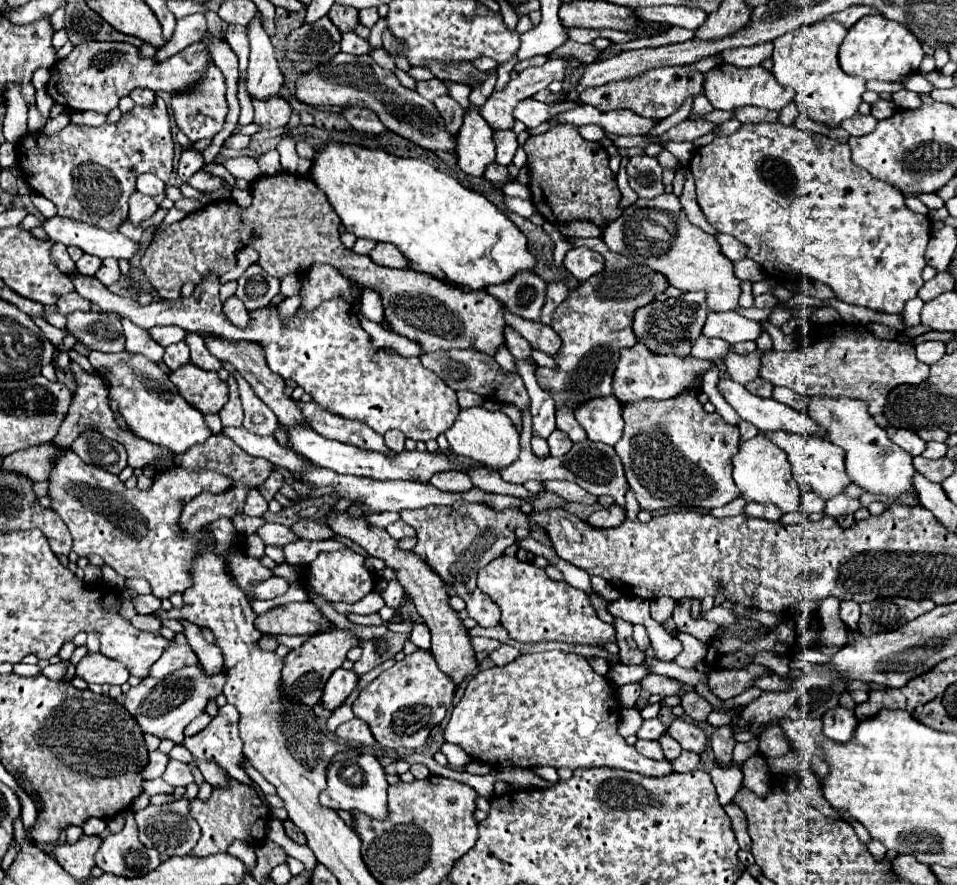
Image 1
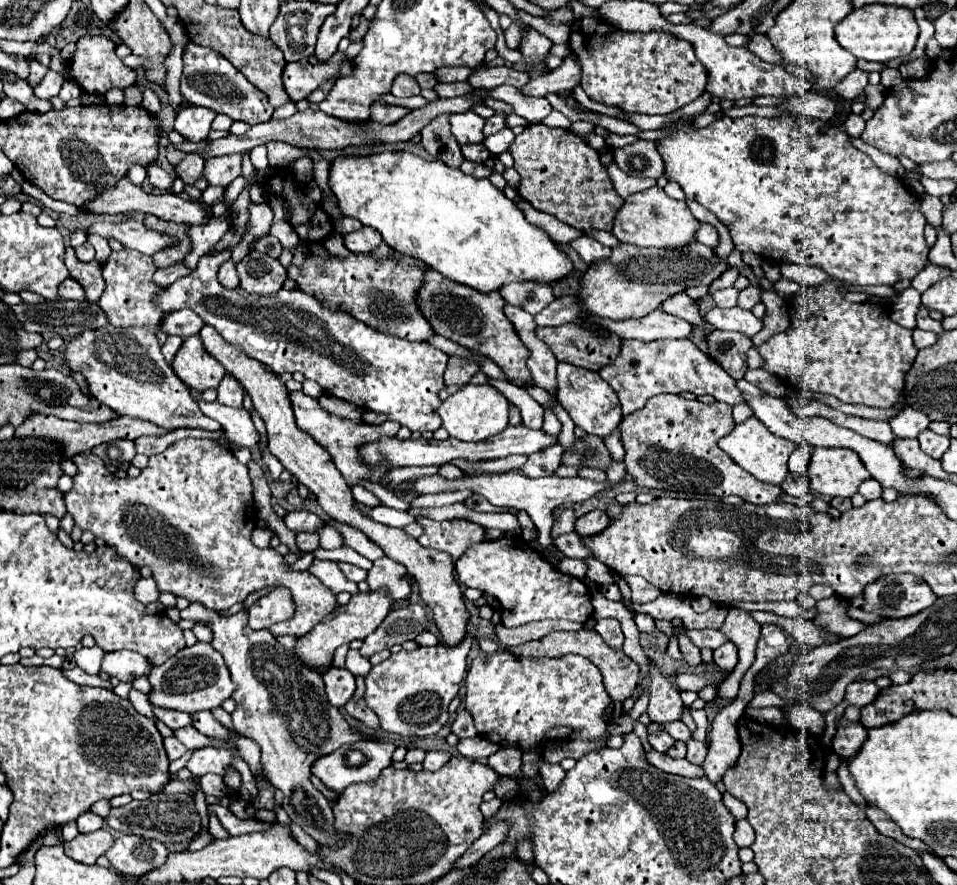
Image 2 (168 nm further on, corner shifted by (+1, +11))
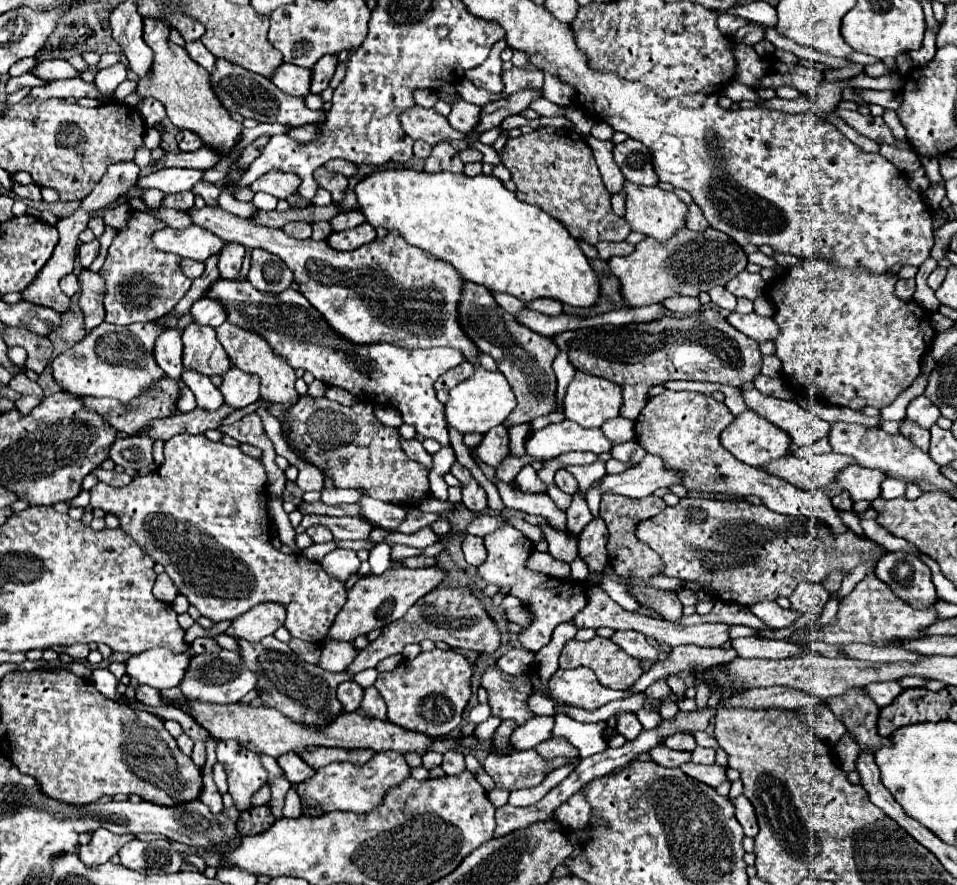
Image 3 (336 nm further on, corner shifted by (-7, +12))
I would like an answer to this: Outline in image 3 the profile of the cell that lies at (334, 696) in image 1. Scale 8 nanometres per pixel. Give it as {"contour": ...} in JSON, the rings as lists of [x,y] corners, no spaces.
{"contour":[[[346,681],[338,685],[338,699],[344,711],[358,711],[362,703],[362,687],[354,681]]]}

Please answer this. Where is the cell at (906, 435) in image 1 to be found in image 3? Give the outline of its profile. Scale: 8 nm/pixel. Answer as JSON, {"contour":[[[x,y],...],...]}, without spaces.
{"contour":[[[920,395],[920,397],[916,397],[916,399],[912,399],[912,403],[908,405],[908,409],[906,409],[906,419],[910,419],[910,421],[914,421],[914,423],[918,423],[920,427],[932,427],[934,423],[936,423],[936,419],[940,417],[940,411],[938,411],[938,407],[926,397],[926,395]]]}

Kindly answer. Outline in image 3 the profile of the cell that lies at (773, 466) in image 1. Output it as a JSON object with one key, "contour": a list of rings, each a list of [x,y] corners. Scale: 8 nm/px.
{"contour":[[[746,409],[744,413],[736,415],[732,425],[728,429],[722,431],[720,435],[720,443],[724,445],[724,449],[728,449],[736,459],[740,459],[742,463],[746,465],[752,465],[752,467],[762,467],[766,465],[768,461],[772,459],[778,459],[778,457],[784,457],[790,453],[790,437],[776,425],[772,425],[770,421],[762,419],[760,415],[756,415],[754,411]]]}

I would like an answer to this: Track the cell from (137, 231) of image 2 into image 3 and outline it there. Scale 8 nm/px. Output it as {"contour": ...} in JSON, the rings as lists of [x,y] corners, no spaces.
{"contour":[[[194,223],[186,229],[166,227],[162,231],[156,231],[152,235],[152,241],[160,251],[176,253],[180,257],[188,257],[188,259],[202,261],[202,263],[208,257],[218,255],[226,243],[218,235],[212,235],[210,231],[206,231]]]}

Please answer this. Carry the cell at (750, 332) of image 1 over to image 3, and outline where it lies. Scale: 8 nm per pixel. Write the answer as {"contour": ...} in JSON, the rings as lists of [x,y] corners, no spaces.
{"contour":[[[732,311],[728,315],[728,323],[738,329],[740,333],[744,333],[746,337],[754,339],[754,341],[768,341],[768,339],[776,339],[776,335],[780,333],[780,327],[774,323],[774,319],[770,317],[760,317],[756,313],[748,313],[748,315],[740,315],[736,311]]]}

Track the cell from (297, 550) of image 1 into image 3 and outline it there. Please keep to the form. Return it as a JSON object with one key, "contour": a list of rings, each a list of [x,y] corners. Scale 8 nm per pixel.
{"contour":[[[320,525],[306,529],[306,533],[314,539],[314,543],[328,543],[328,541],[334,539],[332,531],[328,531],[328,527],[320,527]]]}

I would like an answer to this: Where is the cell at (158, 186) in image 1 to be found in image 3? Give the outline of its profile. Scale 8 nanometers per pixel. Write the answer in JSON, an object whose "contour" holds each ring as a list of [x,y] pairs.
{"contour":[[[162,169],[144,175],[136,181],[136,187],[156,187],[168,195],[192,189],[202,179],[200,169]]]}

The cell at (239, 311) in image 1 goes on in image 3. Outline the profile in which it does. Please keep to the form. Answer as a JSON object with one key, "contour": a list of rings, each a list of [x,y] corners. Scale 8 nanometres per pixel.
{"contour":[[[236,243],[224,245],[220,259],[218,259],[218,269],[220,269],[222,279],[236,281],[240,267],[242,267],[242,261],[244,261],[244,253],[246,253],[246,247],[240,247],[240,243],[238,245]]]}

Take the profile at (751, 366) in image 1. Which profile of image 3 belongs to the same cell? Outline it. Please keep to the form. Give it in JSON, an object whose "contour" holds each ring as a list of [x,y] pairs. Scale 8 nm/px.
{"contour":[[[668,297],[662,301],[662,305],[672,313],[692,315],[700,311],[700,301],[696,297]]]}

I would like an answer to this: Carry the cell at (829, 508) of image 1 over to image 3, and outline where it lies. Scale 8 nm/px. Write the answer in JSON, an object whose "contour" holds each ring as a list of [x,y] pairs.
{"contour":[[[886,479],[882,483],[882,499],[896,499],[904,497],[906,483],[900,483],[900,479]]]}

